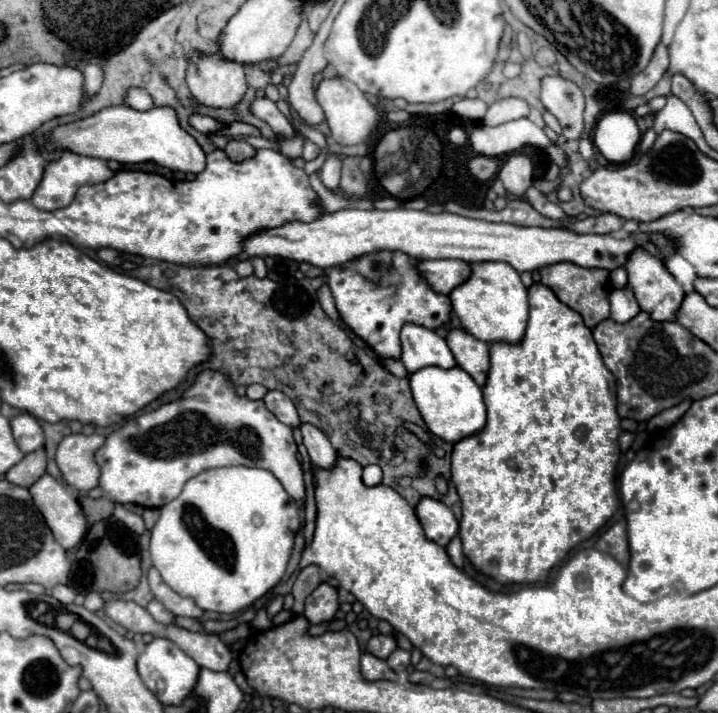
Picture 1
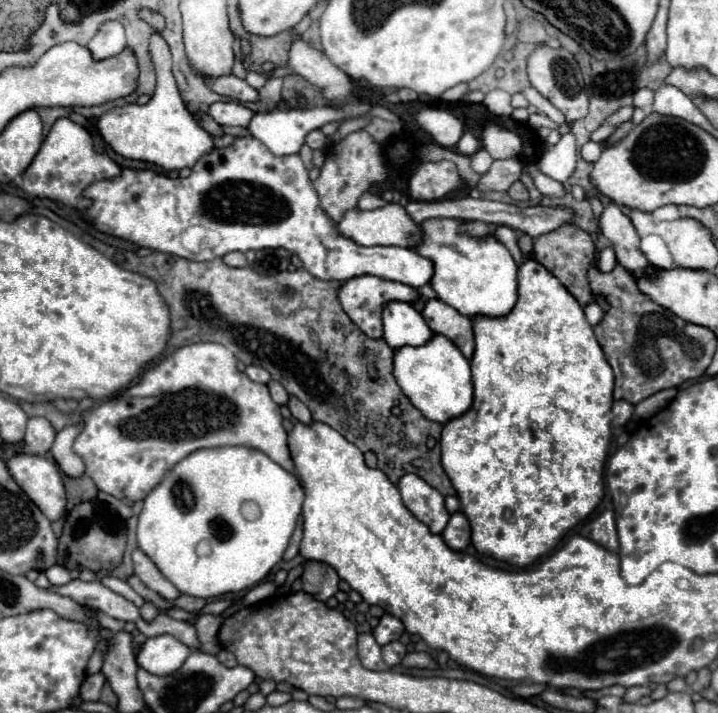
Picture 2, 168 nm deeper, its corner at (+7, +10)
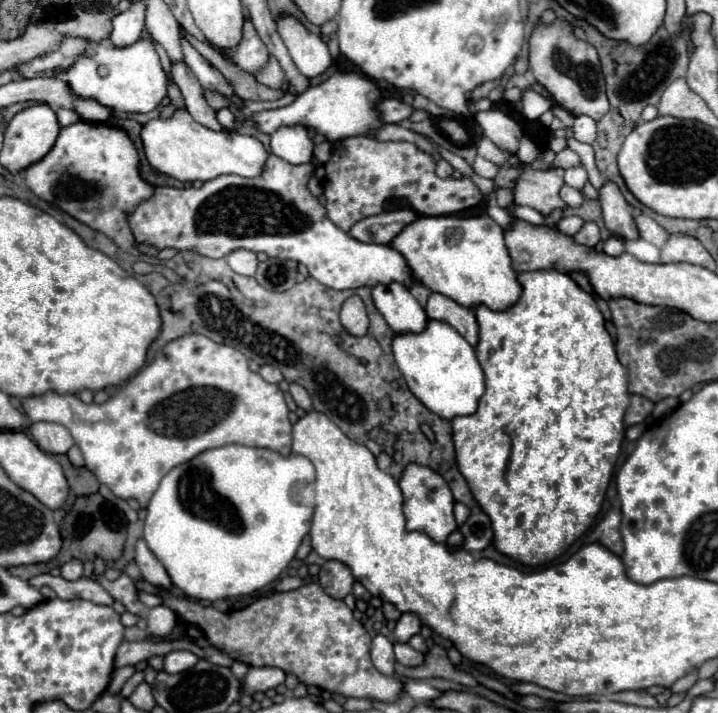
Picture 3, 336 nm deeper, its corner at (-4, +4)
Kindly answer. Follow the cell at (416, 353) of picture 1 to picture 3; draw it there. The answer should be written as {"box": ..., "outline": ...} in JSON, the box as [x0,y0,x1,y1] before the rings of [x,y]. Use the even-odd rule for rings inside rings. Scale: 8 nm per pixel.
{"box":[372,282,428,334],"outline":[[[400,282],[372,286],[372,300],[376,310],[384,316],[396,334],[422,332],[428,322],[424,308]]]}

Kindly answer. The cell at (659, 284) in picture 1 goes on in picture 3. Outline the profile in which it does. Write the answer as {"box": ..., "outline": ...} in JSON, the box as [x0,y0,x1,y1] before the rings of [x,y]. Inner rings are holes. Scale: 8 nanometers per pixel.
{"box":[598,180,638,238],"outline":[[[606,180],[598,194],[600,194],[598,202],[602,206],[602,216],[604,216],[606,228],[620,238],[638,238],[630,206],[624,200],[620,188],[614,182]]]}

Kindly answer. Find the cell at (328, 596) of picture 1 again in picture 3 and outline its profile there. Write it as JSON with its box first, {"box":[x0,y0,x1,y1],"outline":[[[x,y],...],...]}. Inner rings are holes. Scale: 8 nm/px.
{"box":[318,560,354,600],"outline":[[[328,560],[318,574],[318,582],[326,590],[326,594],[342,600],[352,592],[354,576],[352,576],[350,568],[346,568],[346,564],[342,564],[338,560]]]}

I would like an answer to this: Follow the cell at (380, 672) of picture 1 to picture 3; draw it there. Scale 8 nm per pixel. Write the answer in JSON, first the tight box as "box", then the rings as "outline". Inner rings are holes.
{"box":[372,634,396,676],"outline":[[[378,634],[374,640],[372,640],[372,664],[386,676],[392,676],[394,674],[394,664],[396,664],[396,658],[394,658],[394,652],[392,652],[392,642]]]}

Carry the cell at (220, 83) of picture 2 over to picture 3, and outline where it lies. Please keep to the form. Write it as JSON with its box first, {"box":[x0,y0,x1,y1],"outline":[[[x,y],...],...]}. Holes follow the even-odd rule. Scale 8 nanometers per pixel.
{"box":[180,36,234,96],"outline":[[[180,36],[180,38],[182,38],[180,44],[182,44],[184,62],[186,62],[188,68],[194,72],[194,76],[198,78],[198,82],[202,84],[202,88],[218,90],[218,92],[224,94],[224,96],[232,96],[234,90],[232,90],[232,86],[224,80],[224,76],[222,76],[206,58],[202,58],[202,56],[198,54],[198,50],[194,50],[184,36]]]}

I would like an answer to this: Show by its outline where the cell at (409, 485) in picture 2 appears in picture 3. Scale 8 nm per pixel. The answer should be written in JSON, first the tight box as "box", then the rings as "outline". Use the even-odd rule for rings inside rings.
{"box":[398,464,458,542],"outline":[[[408,464],[398,480],[398,486],[404,494],[404,516],[406,516],[406,528],[412,530],[420,530],[424,534],[428,534],[434,542],[446,542],[446,538],[458,528],[456,520],[454,520],[454,498],[452,492],[448,488],[448,482],[434,472],[428,466],[420,466],[420,464]]]}

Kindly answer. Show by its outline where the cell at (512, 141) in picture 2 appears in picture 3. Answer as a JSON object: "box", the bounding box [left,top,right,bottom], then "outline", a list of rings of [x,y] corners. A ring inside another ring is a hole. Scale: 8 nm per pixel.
{"box":[474,108,522,154],"outline":[[[498,108],[476,112],[474,118],[476,118],[478,126],[482,128],[484,136],[490,138],[496,146],[500,146],[512,154],[518,150],[518,142],[522,138],[522,128],[518,126],[518,122],[514,118],[510,118],[508,114],[504,114]]]}

